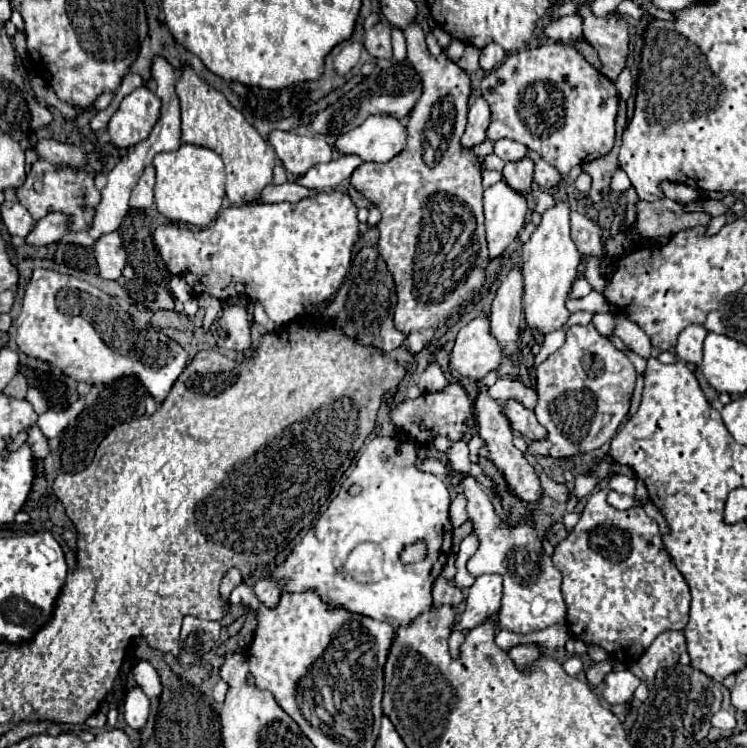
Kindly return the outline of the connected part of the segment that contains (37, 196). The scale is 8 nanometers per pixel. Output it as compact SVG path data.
M43 159L33 163L25 183L17 187L15 193L17 193L17 201L31 213L35 221L39 221L51 211L65 213L69 219L69 231L73 233L87 231L87 227L91 227L91 219L95 217L95 207L99 205L101 199L101 193L97 191L93 177L87 171L67 165L51 165Z

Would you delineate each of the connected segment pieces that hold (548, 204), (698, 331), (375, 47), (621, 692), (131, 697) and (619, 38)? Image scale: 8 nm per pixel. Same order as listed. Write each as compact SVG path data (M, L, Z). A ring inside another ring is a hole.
M532 190L526 195L526 201L529 209L540 214L555 205L553 196L546 191Z
M691 325L681 331L679 343L677 343L677 357L691 365L701 365L703 359L703 341L705 341L707 329L703 325Z
M381 19L365 33L365 49L379 59L391 59L391 23Z
M619 671L619 673L609 673L605 679L603 679L603 699L609 703L609 705L623 705L627 703L635 689L639 687L639 679L629 671Z
M135 685L127 697L125 697L125 721L131 729L139 731L145 727L147 723L147 715L149 715L149 697L143 693L143 689L139 685Z
M583 5L579 7L579 15L583 17L583 37L593 45L601 59L601 73L615 81L625 67L625 57L629 51L627 23L617 13L595 17L589 7Z

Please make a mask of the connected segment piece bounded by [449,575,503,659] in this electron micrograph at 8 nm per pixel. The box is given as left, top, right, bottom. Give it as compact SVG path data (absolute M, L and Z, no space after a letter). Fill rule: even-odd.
M481 575L475 579L475 583L467 589L467 599L465 599L465 611L459 615L459 619L451 627L451 637L449 637L449 651L451 657L459 657L459 647L473 627L489 619L493 613L499 611L501 607L501 577L499 575Z

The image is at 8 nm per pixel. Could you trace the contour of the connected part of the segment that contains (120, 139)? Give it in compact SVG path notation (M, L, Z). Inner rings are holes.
M145 85L131 91L119 105L119 109L113 113L107 133L111 137L111 143L119 149L133 147L147 139L153 125L159 119L161 101L159 97L147 89Z

